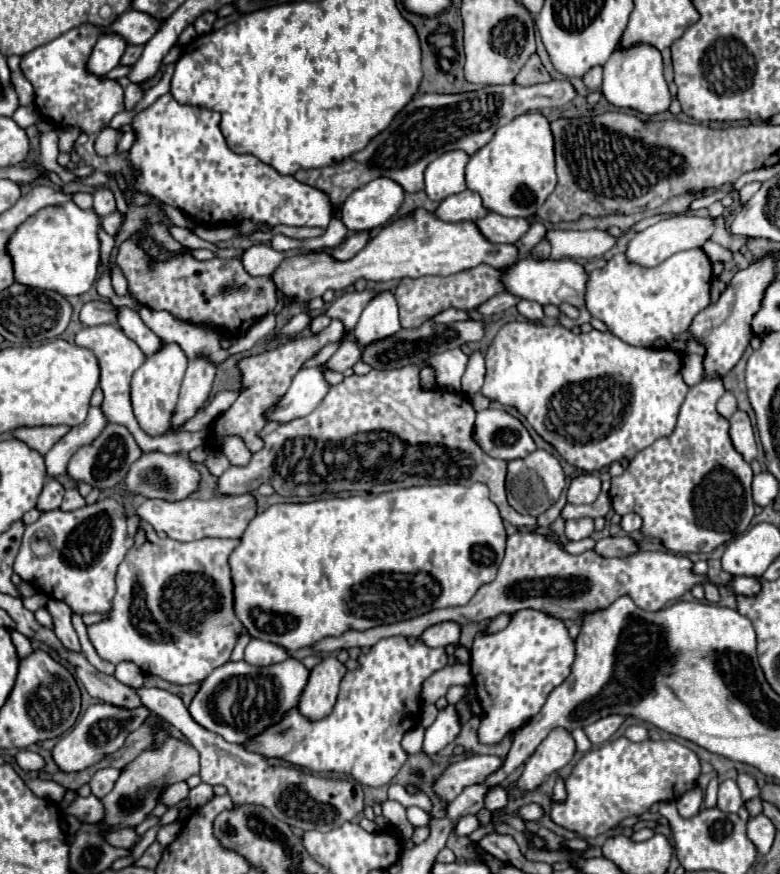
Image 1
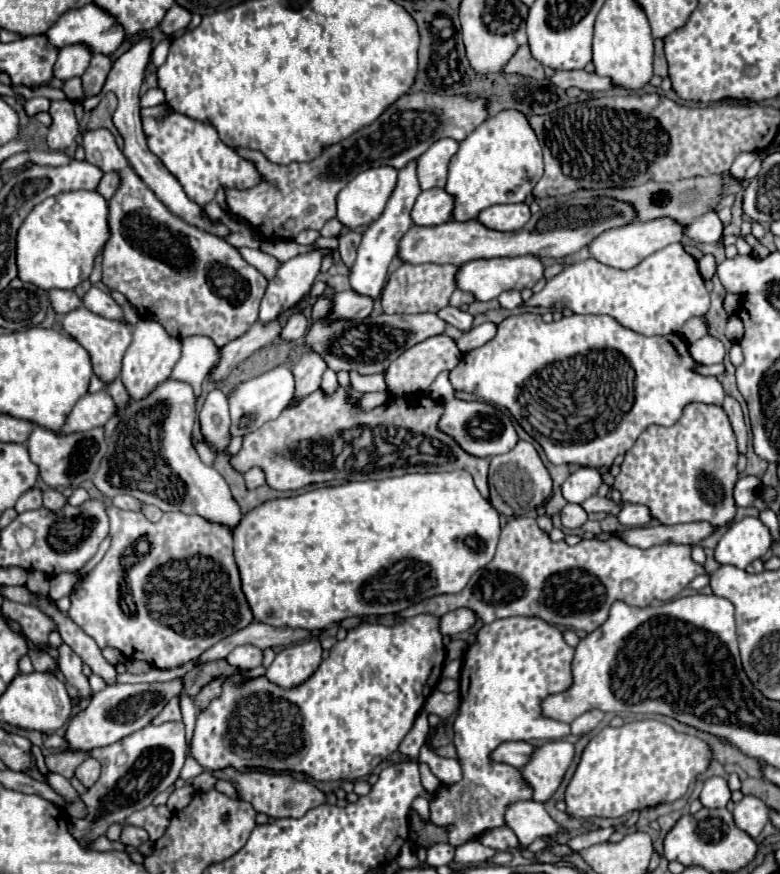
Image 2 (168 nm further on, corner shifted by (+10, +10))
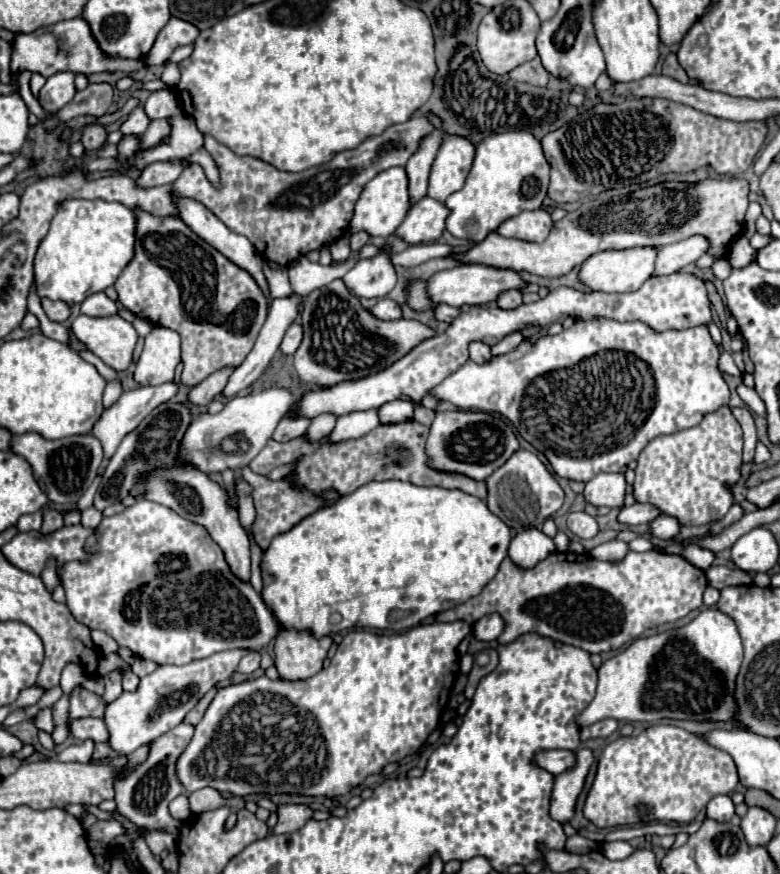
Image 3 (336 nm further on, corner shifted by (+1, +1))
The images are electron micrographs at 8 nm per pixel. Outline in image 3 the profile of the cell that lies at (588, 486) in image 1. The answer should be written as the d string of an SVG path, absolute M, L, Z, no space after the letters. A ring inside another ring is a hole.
M598 473L594 479L590 479L584 487L584 499L586 503L594 507L622 507L624 503L624 489L626 481L622 473Z

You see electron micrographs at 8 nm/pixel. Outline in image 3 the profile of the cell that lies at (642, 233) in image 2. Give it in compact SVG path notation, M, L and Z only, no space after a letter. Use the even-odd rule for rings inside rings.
M632 247L632 249L620 249L620 251L616 251L616 249L602 251L582 263L580 279L592 291L606 291L606 293L636 291L654 273L656 255L658 255L658 247Z

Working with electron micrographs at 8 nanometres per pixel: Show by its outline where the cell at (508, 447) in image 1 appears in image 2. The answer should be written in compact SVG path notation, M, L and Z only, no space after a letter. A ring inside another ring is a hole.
M449 400L443 404L445 414L441 414L441 430L449 434L467 454L473 454L477 458L489 458L497 454L509 452L517 444L517 432L511 424L511 420L497 410L495 406L487 402L465 402L465 400Z

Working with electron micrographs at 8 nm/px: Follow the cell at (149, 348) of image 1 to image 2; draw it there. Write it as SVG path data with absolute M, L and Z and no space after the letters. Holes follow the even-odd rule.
M91 286L85 296L81 298L83 306L103 318L117 318L117 320L123 320L123 310L119 308L119 304L111 298L109 292L103 292L95 286Z

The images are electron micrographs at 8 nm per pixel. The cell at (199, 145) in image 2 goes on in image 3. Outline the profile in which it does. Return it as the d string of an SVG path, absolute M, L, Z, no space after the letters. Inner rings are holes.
M138 107L128 115L128 121L120 127L120 131L124 135L144 135L148 125L150 125L150 117L144 113L144 109Z

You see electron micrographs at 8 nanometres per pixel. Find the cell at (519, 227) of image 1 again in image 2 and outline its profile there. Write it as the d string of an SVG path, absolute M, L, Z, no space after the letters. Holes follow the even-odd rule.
M497 204L489 206L479 214L479 222L491 230L521 230L531 218L529 206L523 204Z

